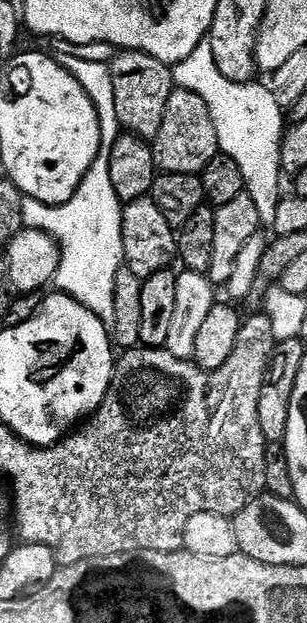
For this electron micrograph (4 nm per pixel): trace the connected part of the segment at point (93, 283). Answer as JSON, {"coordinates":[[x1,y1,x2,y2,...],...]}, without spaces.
{"coordinates":[[63,54,60,62,65,71,72,73,72,77,76,77,76,81,80,81,80,85,88,93,90,100,93,101,100,121,103,147,98,150,96,161,92,161,88,173,82,178,80,185,74,191,74,196,67,203,61,203,58,207,48,207,35,199,23,198,22,221,26,227,35,227,38,231,47,231,57,241,62,253,58,271,53,278,53,282,58,283,57,290,63,295,71,295,73,299,80,301,80,305,84,305,89,311,96,313,96,317,100,317,102,323,113,325,116,321,116,309,114,308,116,273,124,266,122,258,122,208,124,204,118,198,116,189,112,189,112,172,108,170,110,164,109,147,117,141,120,134,118,118,116,117,116,89,112,89,114,78,109,66,100,61,84,61,75,55]]}

